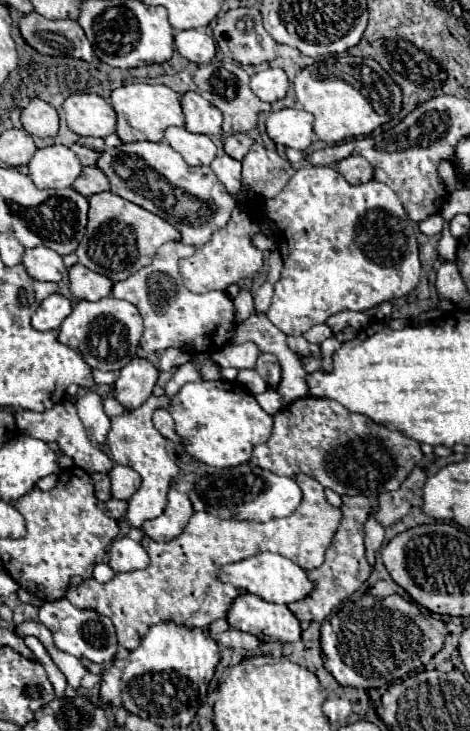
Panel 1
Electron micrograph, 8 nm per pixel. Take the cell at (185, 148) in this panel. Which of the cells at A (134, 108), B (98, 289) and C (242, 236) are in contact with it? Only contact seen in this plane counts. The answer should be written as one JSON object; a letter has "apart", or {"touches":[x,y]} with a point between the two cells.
{"A":{"touches":[170,127]},"B":"apart","C":"apart"}

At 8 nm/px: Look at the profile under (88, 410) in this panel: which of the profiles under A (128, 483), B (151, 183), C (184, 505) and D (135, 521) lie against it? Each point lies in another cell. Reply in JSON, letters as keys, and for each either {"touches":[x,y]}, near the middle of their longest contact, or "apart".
{"A":"apart","B":"apart","C":"apart","D":{"touches":[108,433]}}

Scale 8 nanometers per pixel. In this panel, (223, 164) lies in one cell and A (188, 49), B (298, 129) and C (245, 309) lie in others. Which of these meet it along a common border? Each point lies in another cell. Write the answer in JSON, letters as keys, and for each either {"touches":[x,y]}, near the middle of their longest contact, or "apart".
{"A":"apart","B":"apart","C":"apart"}

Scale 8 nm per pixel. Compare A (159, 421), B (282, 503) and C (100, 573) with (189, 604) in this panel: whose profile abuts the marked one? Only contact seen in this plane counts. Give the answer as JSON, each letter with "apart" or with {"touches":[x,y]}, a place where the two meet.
{"A":"apart","B":{"touches":[258,521]},"C":{"touches":[103,582]}}

